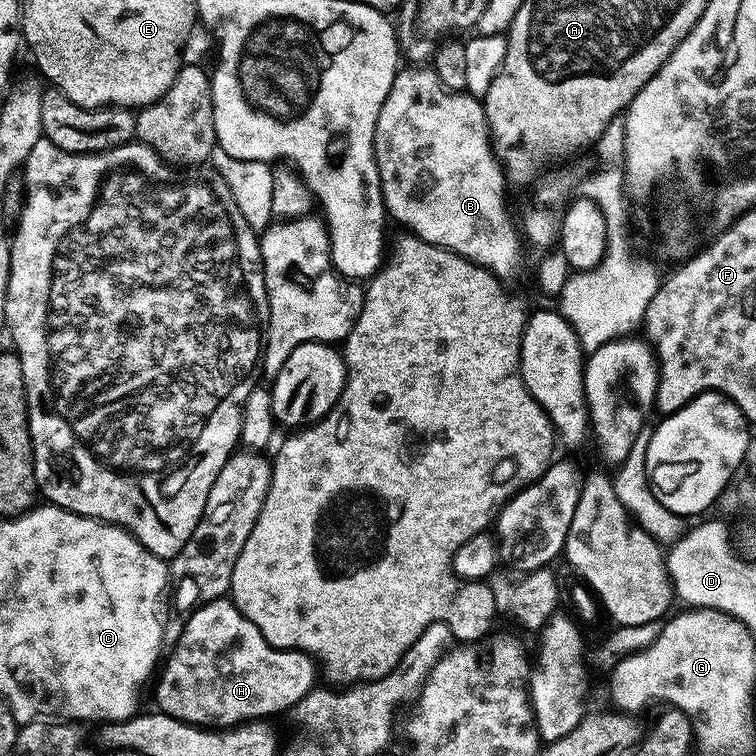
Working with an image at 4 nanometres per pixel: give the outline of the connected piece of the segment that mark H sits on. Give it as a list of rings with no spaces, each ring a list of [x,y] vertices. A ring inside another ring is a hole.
[[[231,599],[212,600],[200,606],[183,624],[184,629],[181,630],[172,653],[169,656],[167,653],[163,661],[162,671],[159,673],[160,681],[156,684],[155,707],[170,718],[195,724],[198,728],[234,728],[238,724],[247,724],[250,720],[276,718],[272,716],[286,711],[287,708],[288,711],[295,709],[300,699],[317,687],[317,661],[306,652],[275,648],[270,642],[266,642],[262,630],[258,630],[258,626],[254,626],[250,618],[243,616]]]

